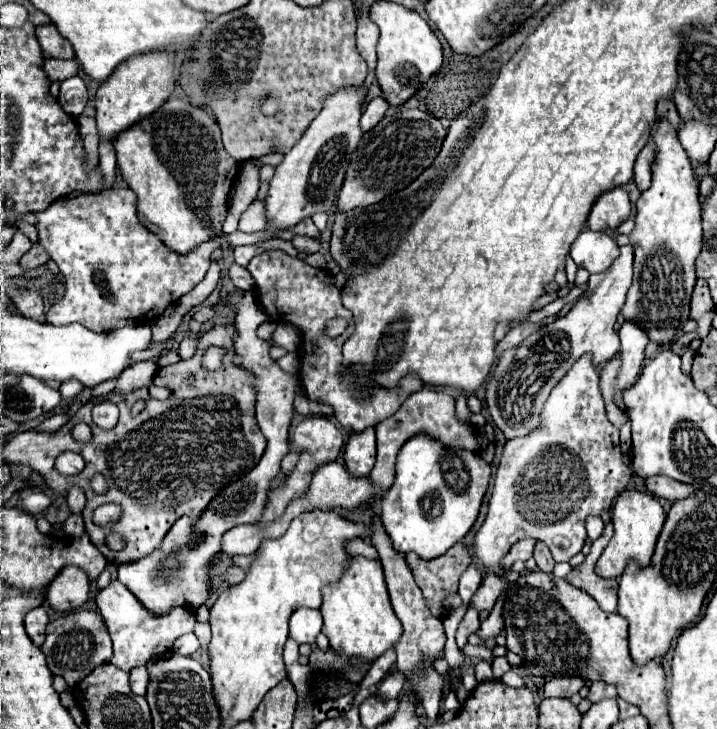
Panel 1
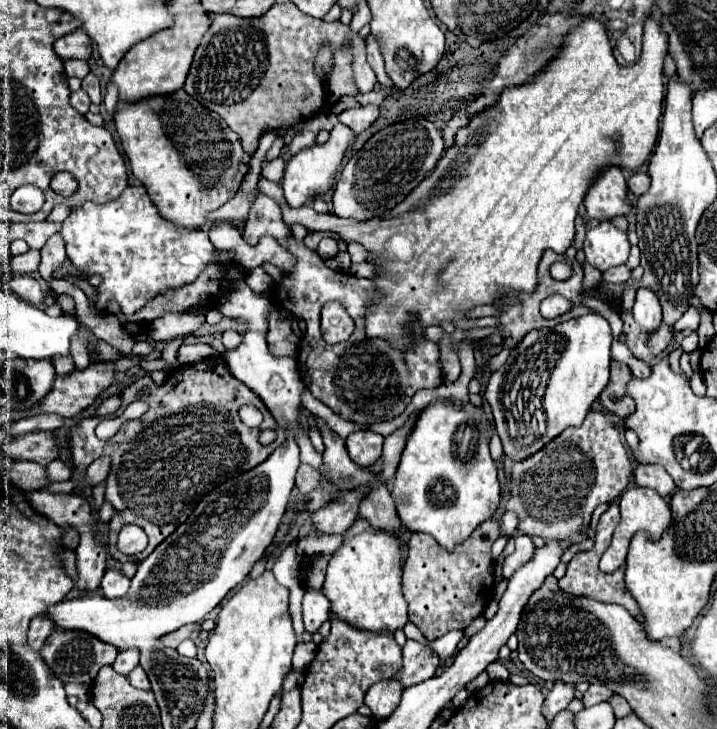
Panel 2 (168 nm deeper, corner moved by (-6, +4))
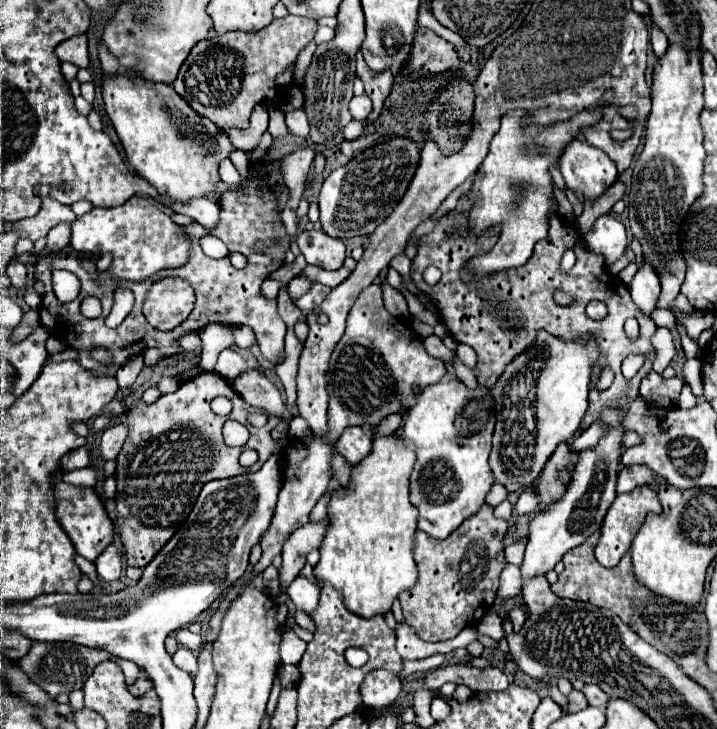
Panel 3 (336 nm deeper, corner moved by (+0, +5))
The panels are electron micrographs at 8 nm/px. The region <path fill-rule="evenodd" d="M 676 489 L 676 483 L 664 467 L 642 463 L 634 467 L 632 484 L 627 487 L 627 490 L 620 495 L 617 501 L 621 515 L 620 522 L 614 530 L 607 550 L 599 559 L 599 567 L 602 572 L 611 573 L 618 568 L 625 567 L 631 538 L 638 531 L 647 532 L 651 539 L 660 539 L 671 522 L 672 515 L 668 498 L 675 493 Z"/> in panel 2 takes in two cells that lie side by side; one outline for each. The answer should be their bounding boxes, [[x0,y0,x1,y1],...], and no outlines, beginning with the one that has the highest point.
[[632,463,677,499],[599,484,672,573]]

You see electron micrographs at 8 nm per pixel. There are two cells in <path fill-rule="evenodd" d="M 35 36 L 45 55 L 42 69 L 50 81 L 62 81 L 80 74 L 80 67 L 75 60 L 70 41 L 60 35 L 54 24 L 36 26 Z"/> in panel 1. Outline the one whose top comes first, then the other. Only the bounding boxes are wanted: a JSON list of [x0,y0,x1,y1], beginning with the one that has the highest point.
[[35,23,75,59],[42,57,80,81]]

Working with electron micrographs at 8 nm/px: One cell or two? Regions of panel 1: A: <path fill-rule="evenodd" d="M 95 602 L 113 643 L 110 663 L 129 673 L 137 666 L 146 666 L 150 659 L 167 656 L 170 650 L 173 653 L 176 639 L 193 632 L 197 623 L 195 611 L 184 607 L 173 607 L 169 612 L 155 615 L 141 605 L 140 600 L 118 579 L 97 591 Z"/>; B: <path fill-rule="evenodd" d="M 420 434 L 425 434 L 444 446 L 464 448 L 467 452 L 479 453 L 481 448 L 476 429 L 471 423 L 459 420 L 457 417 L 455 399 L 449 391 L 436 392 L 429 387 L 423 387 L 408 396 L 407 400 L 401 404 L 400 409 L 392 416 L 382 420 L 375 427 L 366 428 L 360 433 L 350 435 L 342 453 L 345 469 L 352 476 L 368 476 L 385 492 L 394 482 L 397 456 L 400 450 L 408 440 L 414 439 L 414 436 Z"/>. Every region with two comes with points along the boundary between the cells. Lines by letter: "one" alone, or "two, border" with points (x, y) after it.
A: one
B: two, border (375, 427), (376, 456), (368, 475)

